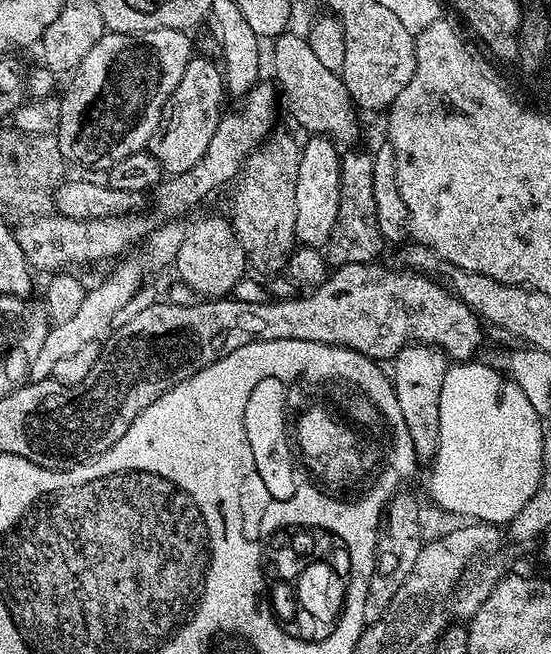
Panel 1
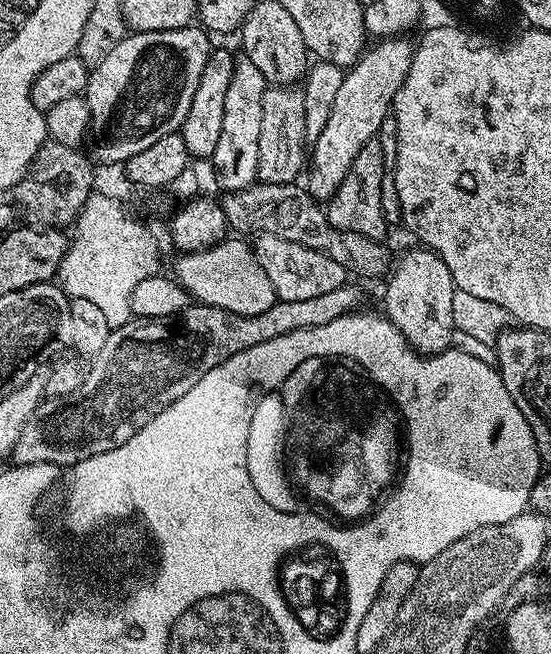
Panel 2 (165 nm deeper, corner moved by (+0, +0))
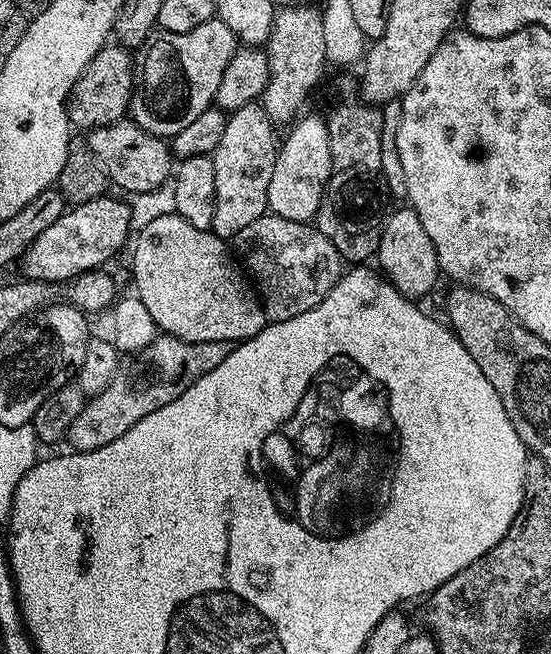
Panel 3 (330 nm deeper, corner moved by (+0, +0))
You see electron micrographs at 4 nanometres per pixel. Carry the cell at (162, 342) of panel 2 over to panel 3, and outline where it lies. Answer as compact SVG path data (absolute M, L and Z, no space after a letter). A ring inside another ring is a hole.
M160 334L141 352L121 359L116 367L114 378L102 390L102 394L91 397L85 403L82 414L74 418L66 440L78 452L93 452L102 446L110 446L114 438L122 438L130 426L142 422L146 414L154 414L162 406L174 402L202 374L210 374L228 357L230 348L227 343L188 342L178 337Z

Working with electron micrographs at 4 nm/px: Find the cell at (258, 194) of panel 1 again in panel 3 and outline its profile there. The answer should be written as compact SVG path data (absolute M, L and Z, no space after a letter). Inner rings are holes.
M292 4L284 9L281 7L272 23L266 51L270 62L270 78L262 97L264 113L273 125L287 125L297 117L312 87L324 76L326 41L322 38L321 9L311 8L308 4Z

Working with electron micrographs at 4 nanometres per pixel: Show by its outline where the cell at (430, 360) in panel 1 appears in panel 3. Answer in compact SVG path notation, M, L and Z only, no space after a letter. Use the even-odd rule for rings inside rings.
M403 206L396 213L389 215L384 222L384 229L380 235L380 245L376 247L375 259L380 260L379 271L383 273L389 284L393 284L399 292L409 298L424 296L436 284L436 279L441 279L440 263L438 254L434 250L434 242L430 242L430 234L422 226L422 218L410 206Z

